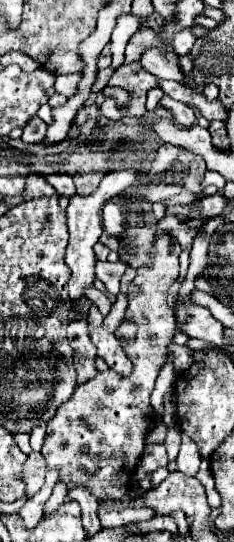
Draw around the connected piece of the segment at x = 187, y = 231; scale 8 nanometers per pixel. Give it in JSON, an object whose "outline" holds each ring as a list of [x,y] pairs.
{"outline":[[[165,216],[159,224],[157,224],[157,232],[169,232],[177,238],[177,242],[183,246],[183,250],[191,250],[195,234],[199,232],[195,226],[191,226],[189,222],[177,218],[177,216]]]}

